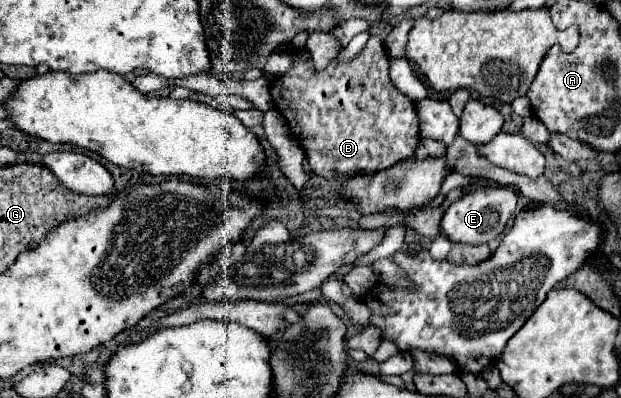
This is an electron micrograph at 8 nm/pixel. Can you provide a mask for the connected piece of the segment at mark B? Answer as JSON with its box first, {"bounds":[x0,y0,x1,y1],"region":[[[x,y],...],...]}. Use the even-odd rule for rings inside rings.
{"bounds":[271,35,419,183],"region":[[[375,35],[349,63],[333,59],[321,71],[309,61],[309,53],[301,51],[287,73],[271,81],[271,99],[305,149],[311,169],[331,183],[415,155],[419,143],[415,103],[391,83],[389,57]]]}

